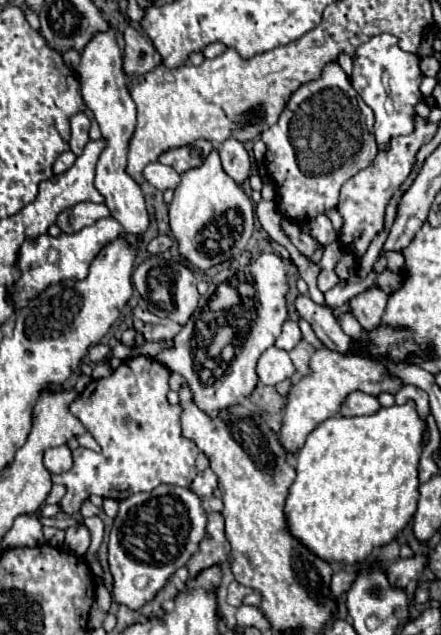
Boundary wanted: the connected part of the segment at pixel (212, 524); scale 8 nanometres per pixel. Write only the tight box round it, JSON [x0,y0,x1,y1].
[187,513,229,579]

